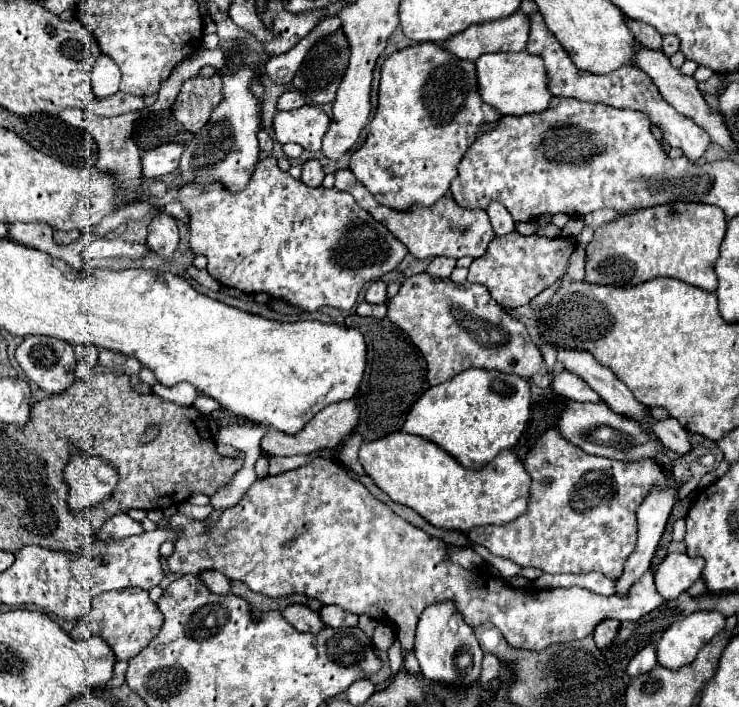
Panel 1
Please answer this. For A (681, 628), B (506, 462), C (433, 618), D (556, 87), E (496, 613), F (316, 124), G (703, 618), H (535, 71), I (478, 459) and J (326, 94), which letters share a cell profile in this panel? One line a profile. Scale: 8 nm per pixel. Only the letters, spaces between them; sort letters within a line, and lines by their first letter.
A G
B
C
D
E
F
H
I
J

